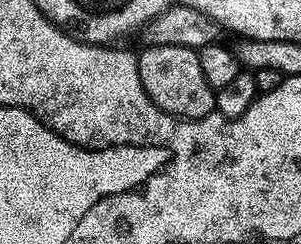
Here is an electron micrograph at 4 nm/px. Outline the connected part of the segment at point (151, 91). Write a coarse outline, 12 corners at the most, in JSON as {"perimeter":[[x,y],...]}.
{"perimeter":[[144,46],[138,76],[146,96],[176,118],[204,118],[216,95],[198,53]]}

